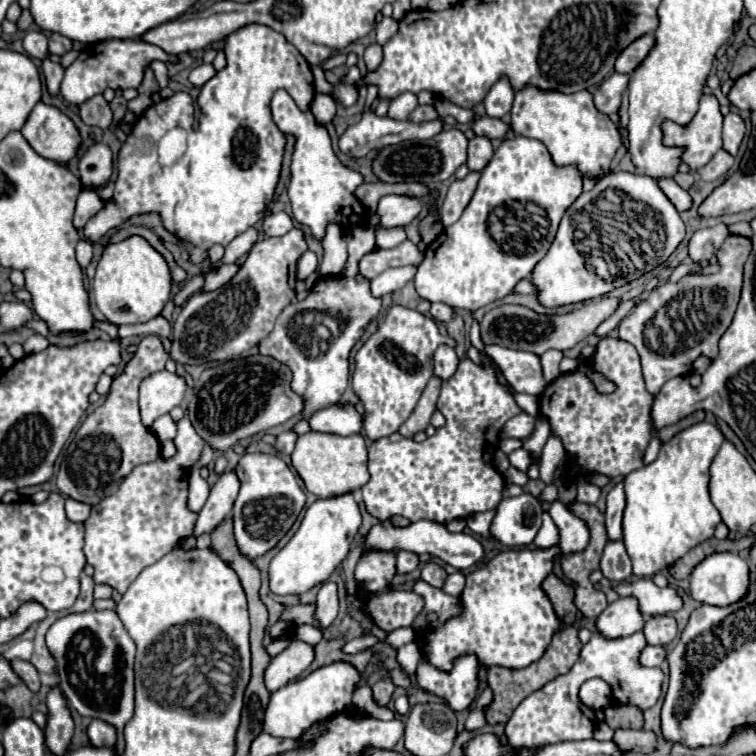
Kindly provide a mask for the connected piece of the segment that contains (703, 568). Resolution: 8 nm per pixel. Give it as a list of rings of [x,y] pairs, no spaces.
[[[712,553],[690,575],[690,595],[698,603],[728,607],[748,593],[748,561],[734,553]]]

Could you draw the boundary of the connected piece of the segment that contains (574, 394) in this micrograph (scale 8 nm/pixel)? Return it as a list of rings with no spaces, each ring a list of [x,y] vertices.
[[[602,337],[586,365],[612,381],[616,385],[616,391],[608,395],[600,393],[582,371],[562,373],[542,391],[540,413],[550,423],[552,435],[562,441],[566,453],[572,457],[564,481],[574,481],[588,473],[624,477],[644,465],[640,453],[644,453],[654,435],[650,417],[654,395],[646,391],[636,349],[622,339]]]

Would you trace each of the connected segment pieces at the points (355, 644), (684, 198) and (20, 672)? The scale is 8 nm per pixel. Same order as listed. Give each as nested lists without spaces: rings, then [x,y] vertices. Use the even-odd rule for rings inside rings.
[[[362,636],[347,642],[342,650],[347,654],[355,654],[364,649],[371,648],[377,642],[379,642],[379,639],[375,636]]]
[[[660,179],[658,181],[660,189],[664,191],[664,195],[674,203],[674,207],[682,213],[688,211],[692,207],[692,197],[688,191],[684,191],[678,183],[674,183],[674,179]]]
[[[12,659],[12,667],[14,667],[16,675],[28,685],[28,689],[38,693],[38,689],[40,689],[40,677],[38,677],[36,667],[32,667],[32,663],[24,661],[24,659]]]

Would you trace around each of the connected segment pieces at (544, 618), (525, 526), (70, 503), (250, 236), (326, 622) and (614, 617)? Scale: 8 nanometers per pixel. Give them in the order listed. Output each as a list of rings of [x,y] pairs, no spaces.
[[[556,499],[550,505],[550,515],[560,529],[560,545],[552,549],[508,549],[466,575],[466,587],[462,591],[464,613],[424,637],[424,653],[434,667],[450,671],[456,657],[474,653],[484,667],[502,665],[522,669],[544,655],[554,631],[560,627],[560,619],[540,585],[552,573],[554,557],[582,551],[590,537],[586,523],[572,515],[562,501]]]
[[[530,493],[506,497],[496,509],[490,535],[504,547],[526,547],[542,525],[542,505]]]
[[[66,499],[66,515],[74,523],[84,523],[90,515],[90,505],[74,501],[74,499]]]
[[[248,229],[248,231],[244,231],[242,235],[238,235],[236,239],[232,239],[232,243],[226,247],[226,255],[224,255],[224,259],[220,261],[220,263],[216,263],[214,267],[220,267],[222,263],[234,263],[234,261],[238,261],[240,257],[244,257],[250,249],[252,249],[252,245],[256,243],[256,229]]]
[[[326,581],[318,591],[316,617],[324,627],[330,627],[336,615],[338,615],[338,585],[332,581]]]
[[[618,597],[610,603],[596,619],[598,631],[608,639],[628,637],[644,627],[644,617],[638,609],[636,599],[632,597]]]

